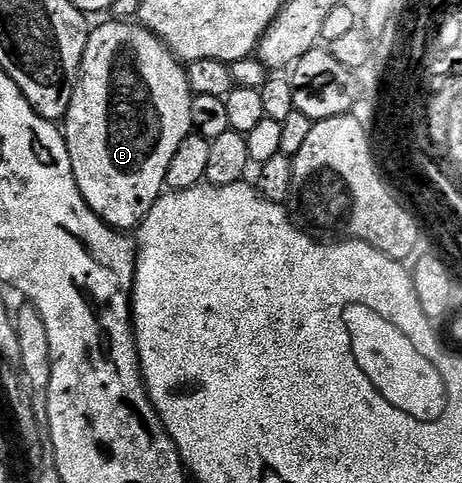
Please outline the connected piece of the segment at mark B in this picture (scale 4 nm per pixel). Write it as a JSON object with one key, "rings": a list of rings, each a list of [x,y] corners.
{"rings":[[[136,21],[111,22],[104,23],[101,27],[93,26],[89,30],[86,53],[82,53],[82,65],[76,78],[76,87],[72,91],[70,109],[62,120],[62,134],[70,153],[74,181],[78,185],[86,205],[90,205],[90,209],[103,223],[107,223],[109,227],[121,233],[128,233],[131,232],[131,227],[132,230],[139,228],[140,223],[150,213],[152,206],[160,200],[166,187],[166,169],[170,169],[170,160],[173,159],[174,152],[178,150],[178,145],[182,145],[182,141],[186,141],[186,137],[193,134],[192,122],[190,121],[190,105],[193,94],[186,81],[185,64],[168,50],[168,46],[153,31],[141,27]]]}

